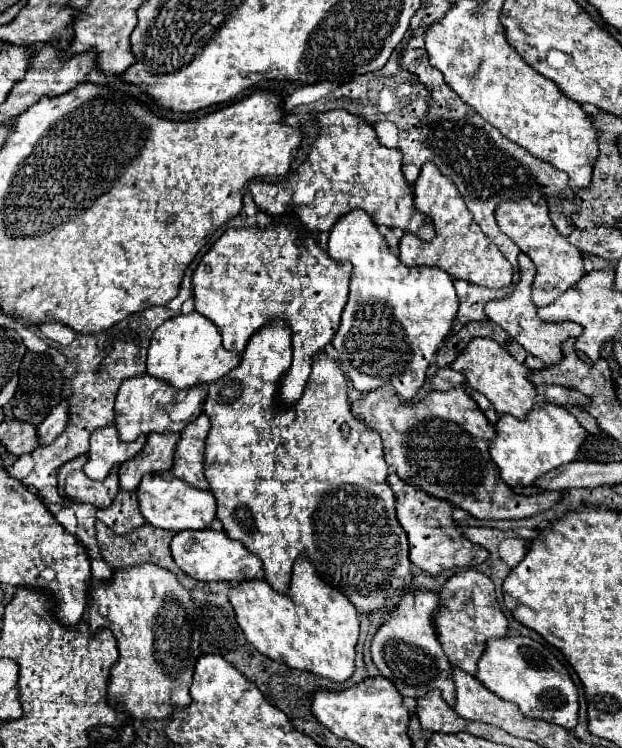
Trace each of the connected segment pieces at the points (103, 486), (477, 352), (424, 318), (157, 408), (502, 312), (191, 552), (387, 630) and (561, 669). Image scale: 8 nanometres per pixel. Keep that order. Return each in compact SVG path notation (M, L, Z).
M86 455L76 457L58 469L58 491L64 498L74 503L92 503L98 509L106 509L118 493L118 467L116 467L116 481L112 477L112 481L108 479L106 483L102 483L92 481L84 475L82 471L84 463Z
M472 339L450 367L454 371L464 373L468 385L486 395L494 405L494 409L498 411L498 415L514 415L518 419L526 419L526 415L534 407L546 403L546 397L542 393L534 395L534 385L528 379L532 371L526 365L518 363L506 349L502 349L492 339Z
M354 209L338 219L330 229L328 253L334 259L344 259L352 263L350 297L342 311L342 323L334 335L332 345L336 347L346 377L358 391L376 391L382 385L392 385L396 393L410 401L420 391L426 379L426 371L440 347L440 343L452 333L452 323L458 313L458 297L454 291L454 281L444 271L434 267L406 267L390 251L386 239L378 233L370 215L362 209Z
M150 375L126 379L118 389L116 405L114 405L114 413L116 413L114 427L118 431L118 437L122 441L134 441L138 435L182 431L202 405L204 392L200 386L184 390L166 387L166 383L158 383L158 379L150 379Z
M520 253L518 255L518 263L520 263L520 283L516 285L516 289L500 299L500 301L490 301L484 311L488 315L490 321L494 321L496 325L500 325L508 335L512 335L530 355L538 357L540 361L544 361L546 365L556 365L564 359L564 353L562 353L562 343L568 339L568 337L580 337L582 335L582 325L578 323L572 323L572 321L564 321L564 323L542 323L536 315L536 305L532 303L530 299L530 293L532 293L532 283L534 283L534 277L536 277L536 267L534 263L528 259L528 255Z
M204 529L204 531L182 531L176 533L172 539L172 557L174 563L188 573L190 577L198 581L230 581L230 583L242 583L242 581L252 581L256 579L258 571L262 569L262 561L250 553L242 543L236 543L228 539L224 531L214 531L214 529Z
M406 593L400 605L384 617L384 625L378 629L372 641L372 661L390 679L400 695L420 699L432 689L440 689L444 701L454 707L456 689L452 679L452 667L442 651L442 645L434 627L434 613L440 607L440 599L434 593Z
M530 637L492 639L478 661L476 679L500 699L516 703L526 717L556 723L566 729L578 725L578 689L568 669L550 647Z

